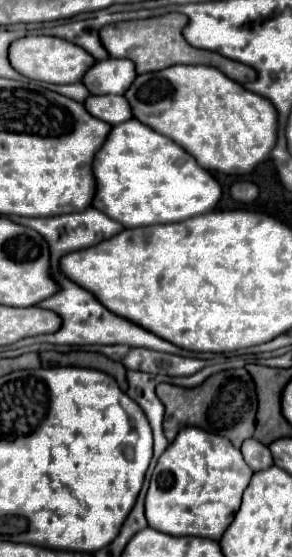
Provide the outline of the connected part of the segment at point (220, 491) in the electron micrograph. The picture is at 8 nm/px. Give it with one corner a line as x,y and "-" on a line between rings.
183,428
169,448
157,460
157,466
151,474
151,486
145,498
145,516
153,530
161,530
173,536
201,536
219,540
227,526
233,522
235,512
241,506
243,490
247,488
253,470
243,460
243,454
225,438
205,432
201,428

